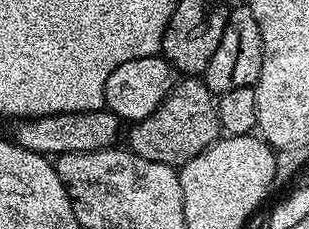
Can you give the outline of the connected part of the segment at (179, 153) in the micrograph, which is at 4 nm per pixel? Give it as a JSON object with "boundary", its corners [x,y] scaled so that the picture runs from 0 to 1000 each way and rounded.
{"boundary":[[[589,332],[566,354],[540,428],[528,437],[511,472],[485,507],[469,507],[417,555],[424,563],[401,585],[401,620],[414,651],[440,681],[466,681],[466,699],[492,699],[505,716],[544,716],[547,725],[583,734],[621,681],[647,681],[660,646],[673,646],[686,624],[706,616],[712,598],[712,555],[706,541],[706,454],[699,415],[670,384],[663,354],[641,332]]]}

